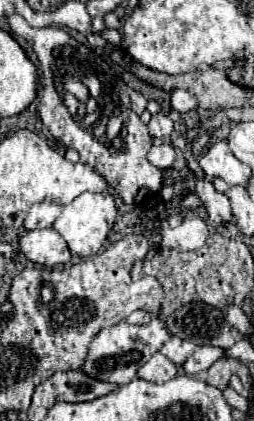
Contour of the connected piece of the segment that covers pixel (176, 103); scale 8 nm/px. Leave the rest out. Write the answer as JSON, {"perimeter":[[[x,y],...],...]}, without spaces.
{"perimeter":[[[174,90],[172,92],[172,110],[186,114],[196,108],[196,98],[186,90]]]}

